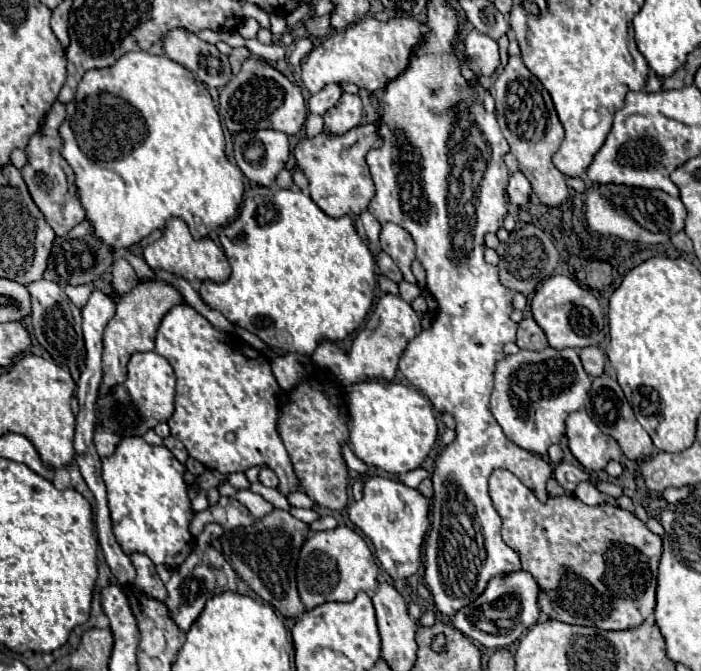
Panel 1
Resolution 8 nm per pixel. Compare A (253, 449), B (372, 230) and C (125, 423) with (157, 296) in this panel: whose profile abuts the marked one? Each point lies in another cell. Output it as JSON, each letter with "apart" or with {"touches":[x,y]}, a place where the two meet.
{"A":{"touches":[161,321]},"B":"apart","C":{"touches":[127,372]}}

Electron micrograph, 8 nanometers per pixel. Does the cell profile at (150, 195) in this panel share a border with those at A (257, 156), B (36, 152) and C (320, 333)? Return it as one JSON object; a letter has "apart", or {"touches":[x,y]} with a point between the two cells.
{"A":{"touches":[239,168]},"B":{"touches":[61,138]},"C":{"touches":[237,215]}}

